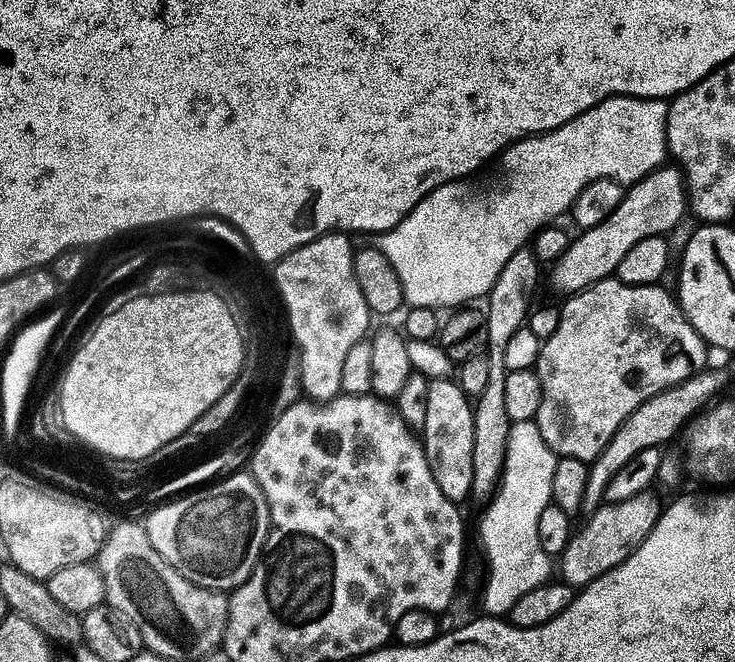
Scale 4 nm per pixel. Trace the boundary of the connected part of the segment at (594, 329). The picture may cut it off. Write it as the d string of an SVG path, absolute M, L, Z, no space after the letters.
M613 278L598 282L594 286L590 286L585 292L575 293L569 300L572 301L560 308L561 322L558 325L558 330L549 340L543 341L540 357L534 369L536 376L542 382L542 406L538 410L534 423L540 427L542 438L546 438L550 450L556 453L557 457L578 458L583 464L591 465L610 446L610 442L618 434L619 428L640 406L656 395L662 394L672 387L678 387L680 383L684 383L692 376L705 371L710 364L708 363L710 348L709 345L704 343L704 340L698 334L698 330L694 330L692 323L685 318L682 309L676 312L680 305L672 308L672 304L677 301L677 297L673 293L668 293L664 286L639 288L633 284L624 284L618 278Z

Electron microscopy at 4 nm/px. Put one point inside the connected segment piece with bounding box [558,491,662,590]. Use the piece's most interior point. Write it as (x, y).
(613, 534)

